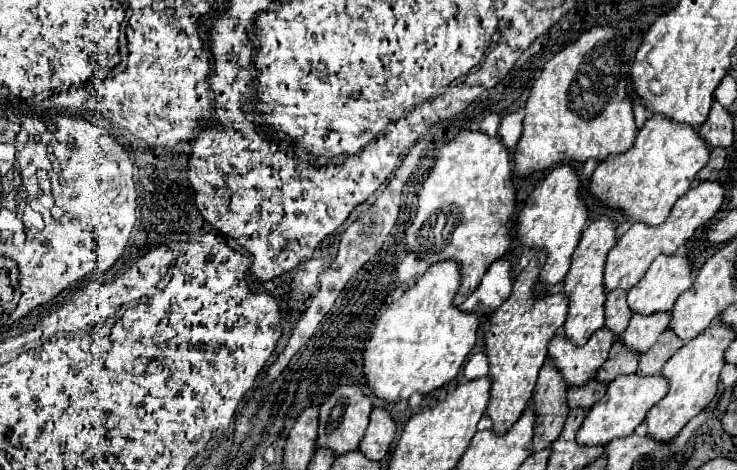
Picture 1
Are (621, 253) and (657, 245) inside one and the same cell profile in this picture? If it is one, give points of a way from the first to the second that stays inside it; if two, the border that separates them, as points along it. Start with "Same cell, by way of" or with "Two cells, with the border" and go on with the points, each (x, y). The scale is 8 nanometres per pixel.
Same cell, by way of (639, 251)

